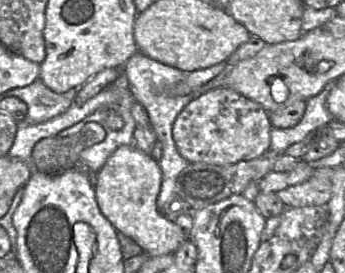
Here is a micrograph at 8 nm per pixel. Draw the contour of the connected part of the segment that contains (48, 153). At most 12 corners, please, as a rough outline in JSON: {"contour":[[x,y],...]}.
{"contour":[[100,124],[38,141],[35,171],[54,175],[79,166],[81,151],[103,141]]}

